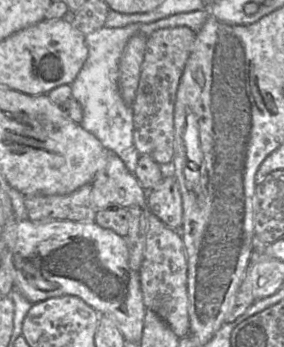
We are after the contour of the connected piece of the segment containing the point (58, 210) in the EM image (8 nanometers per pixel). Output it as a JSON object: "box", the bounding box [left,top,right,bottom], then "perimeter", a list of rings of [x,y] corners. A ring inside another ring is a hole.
{"box":[27,183,99,223],"perimeter":[[[88,183],[67,195],[27,195],[27,217],[32,221],[70,220],[93,223],[99,209],[94,208],[90,202],[91,190],[91,183]]]}

